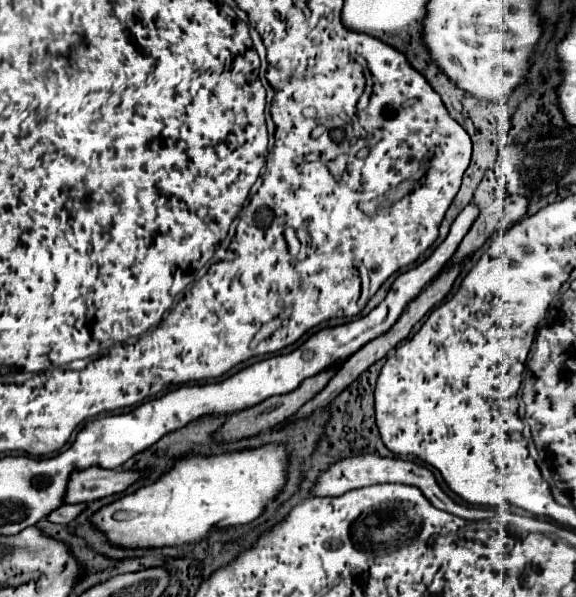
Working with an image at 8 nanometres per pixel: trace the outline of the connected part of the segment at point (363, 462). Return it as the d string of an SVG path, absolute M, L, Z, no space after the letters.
M366 453L366 455L356 455L356 457L346 457L346 459L338 459L334 461L314 483L310 495L312 497L338 497L346 491L352 491L352 489L360 489L360 487L368 487L368 485L376 485L376 483L404 483L404 485L414 485L418 487L424 497L438 509L442 511L448 511L448 513L454 513L456 517L462 517L462 519L468 519L468 521L480 521L480 519L492 519L498 511L496 509L482 509L482 507L466 507L466 505L458 505L454 503L448 495L444 495L444 491L438 487L434 475L414 463L414 461L408 461L408 459L396 459L396 457L380 457L380 455L372 455L372 453Z

